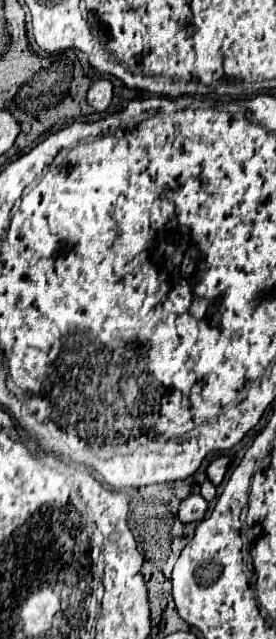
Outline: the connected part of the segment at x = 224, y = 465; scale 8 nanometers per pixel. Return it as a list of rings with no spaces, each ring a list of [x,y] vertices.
[[[221,455],[211,461],[211,465],[207,467],[207,477],[211,479],[213,485],[219,485],[223,481],[223,475],[227,473],[232,458],[232,456]]]

